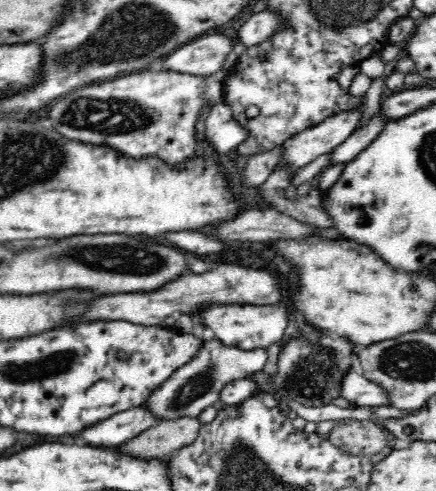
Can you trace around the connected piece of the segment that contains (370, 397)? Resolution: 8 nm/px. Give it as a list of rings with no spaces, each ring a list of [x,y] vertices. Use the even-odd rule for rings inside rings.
[[[352,368],[345,374],[341,382],[341,396],[357,405],[392,405],[389,394],[375,381],[369,381],[364,374],[360,375]]]

